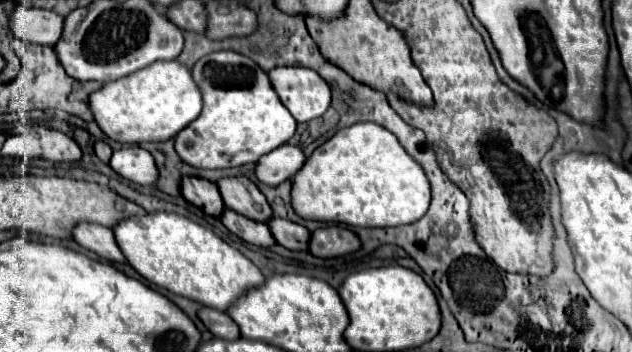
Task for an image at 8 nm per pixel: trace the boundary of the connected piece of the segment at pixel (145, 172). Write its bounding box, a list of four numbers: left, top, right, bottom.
[109,146,157,184]

